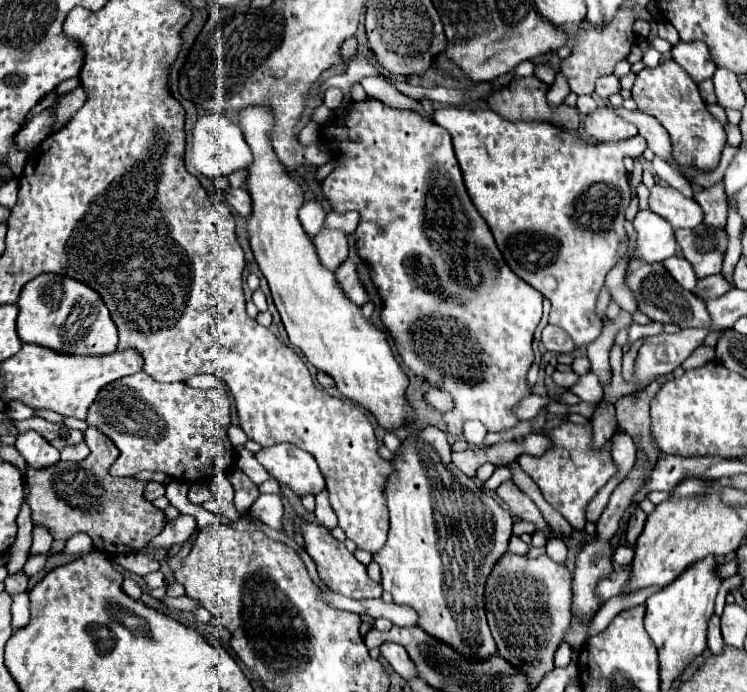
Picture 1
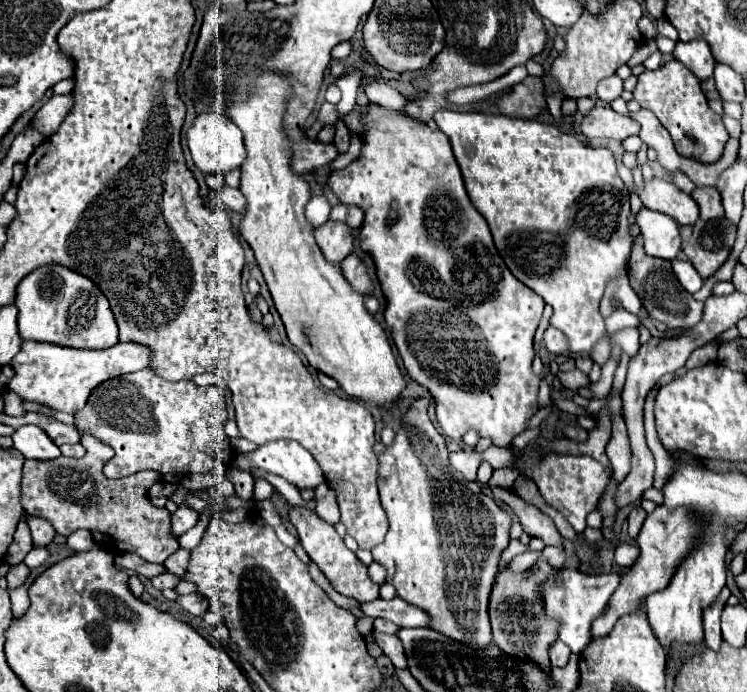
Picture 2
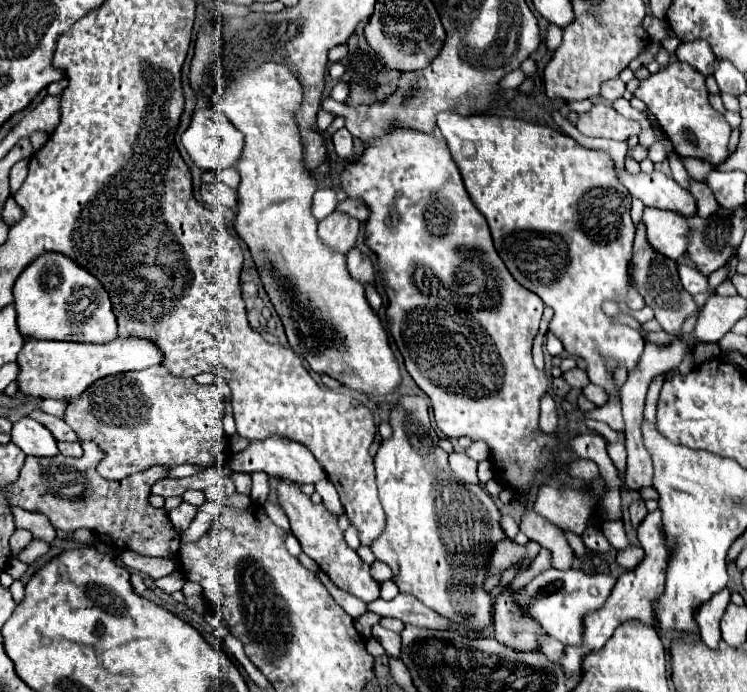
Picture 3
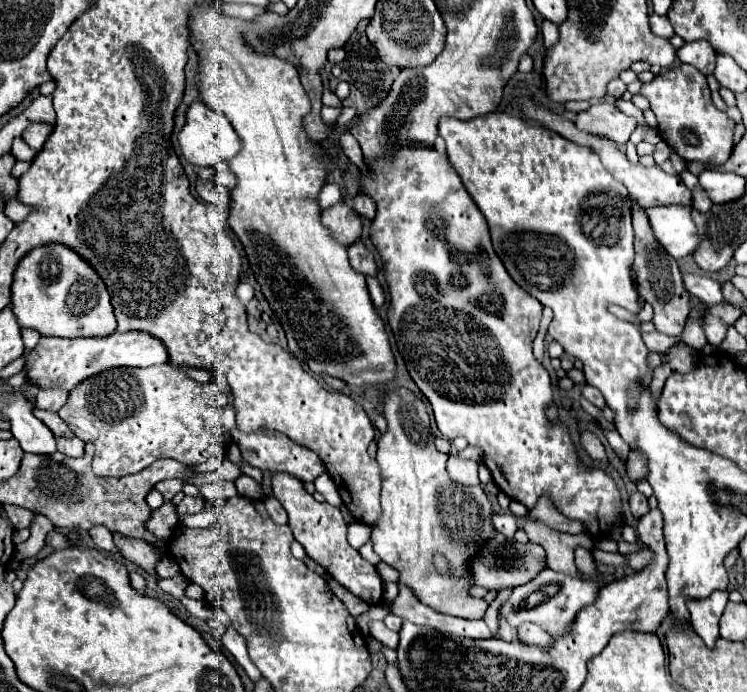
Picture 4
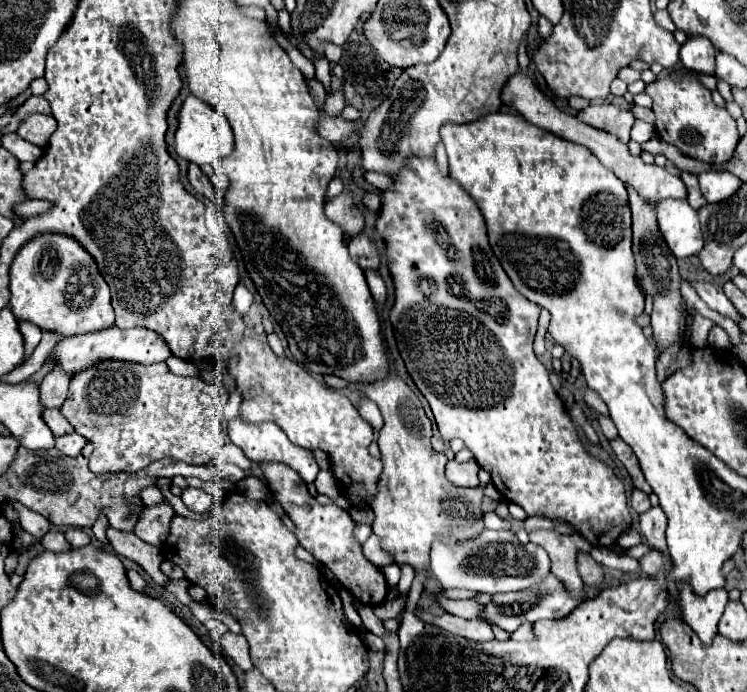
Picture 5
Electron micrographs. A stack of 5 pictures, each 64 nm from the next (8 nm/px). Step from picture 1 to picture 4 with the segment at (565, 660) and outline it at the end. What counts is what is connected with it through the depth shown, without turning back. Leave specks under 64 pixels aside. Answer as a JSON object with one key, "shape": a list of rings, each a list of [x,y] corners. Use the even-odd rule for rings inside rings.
{"shape":[[[522,624],[518,628],[518,634],[520,634],[522,642],[530,642],[536,646],[548,646],[552,642],[552,638],[542,628],[538,628],[536,624]]]}

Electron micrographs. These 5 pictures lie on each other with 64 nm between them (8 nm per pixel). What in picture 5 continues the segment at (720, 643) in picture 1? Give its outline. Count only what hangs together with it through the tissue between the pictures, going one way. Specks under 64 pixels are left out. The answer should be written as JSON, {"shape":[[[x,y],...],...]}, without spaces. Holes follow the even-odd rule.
{"shape":[[[680,584],[680,600],[678,606],[682,610],[684,622],[698,634],[704,644],[710,644],[718,634],[718,620],[728,602],[728,592],[712,590],[706,596],[694,596],[688,584]]]}

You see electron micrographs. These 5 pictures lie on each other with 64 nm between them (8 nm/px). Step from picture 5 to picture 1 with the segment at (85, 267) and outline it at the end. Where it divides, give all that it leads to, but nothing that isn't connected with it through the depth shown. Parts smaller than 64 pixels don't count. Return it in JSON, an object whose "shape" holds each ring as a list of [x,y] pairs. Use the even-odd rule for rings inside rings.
{"shape":[[[44,274],[38,276],[38,280],[32,280],[24,286],[20,300],[18,300],[18,338],[28,344],[38,344],[44,348],[50,348],[60,354],[74,354],[74,356],[104,356],[116,352],[118,344],[118,332],[108,316],[108,308],[104,308],[104,302],[92,288],[82,286],[78,280],[64,278],[64,276],[52,276]]]}

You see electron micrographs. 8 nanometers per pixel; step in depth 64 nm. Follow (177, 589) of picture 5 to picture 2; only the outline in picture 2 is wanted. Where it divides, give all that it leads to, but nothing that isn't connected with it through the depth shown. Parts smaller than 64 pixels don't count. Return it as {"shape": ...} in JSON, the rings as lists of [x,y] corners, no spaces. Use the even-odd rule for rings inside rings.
{"shape":[[[164,572],[164,574],[154,576],[150,582],[152,582],[154,588],[158,588],[158,590],[166,590],[166,588],[174,588],[174,586],[180,582],[180,578],[174,576],[174,574],[170,574],[170,572]]]}

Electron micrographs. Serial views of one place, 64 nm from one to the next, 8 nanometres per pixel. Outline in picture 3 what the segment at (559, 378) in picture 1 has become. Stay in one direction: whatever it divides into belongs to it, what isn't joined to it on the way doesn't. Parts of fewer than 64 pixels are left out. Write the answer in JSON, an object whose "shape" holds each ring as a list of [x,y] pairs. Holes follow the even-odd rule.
{"shape":[[[573,368],[568,370],[568,372],[564,372],[564,374],[562,374],[562,378],[564,378],[572,388],[578,388],[578,390],[582,390],[584,386],[588,386],[588,384],[590,384],[590,380],[588,380],[586,372],[580,368]]]}

